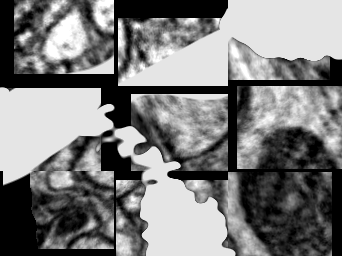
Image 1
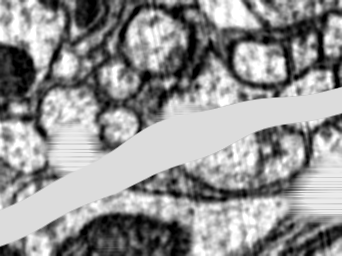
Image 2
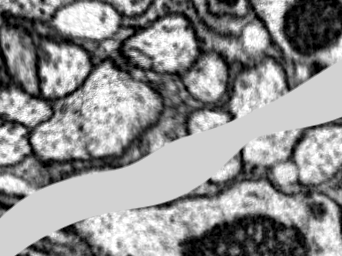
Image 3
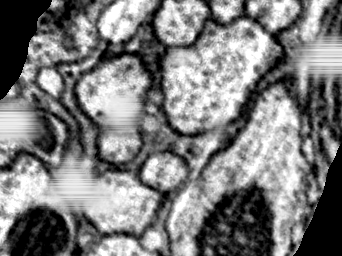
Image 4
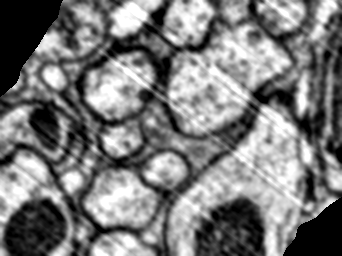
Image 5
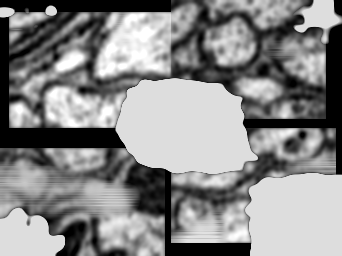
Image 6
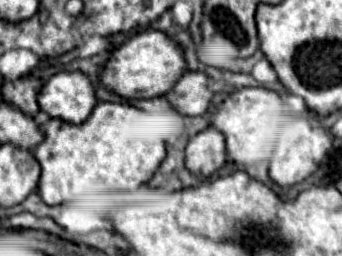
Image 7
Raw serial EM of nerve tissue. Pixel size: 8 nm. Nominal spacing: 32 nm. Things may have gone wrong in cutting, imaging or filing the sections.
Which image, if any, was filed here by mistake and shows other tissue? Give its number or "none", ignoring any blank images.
none

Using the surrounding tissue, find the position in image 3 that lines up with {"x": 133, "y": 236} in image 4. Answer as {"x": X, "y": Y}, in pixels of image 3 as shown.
{"x": 289, "y": 156}

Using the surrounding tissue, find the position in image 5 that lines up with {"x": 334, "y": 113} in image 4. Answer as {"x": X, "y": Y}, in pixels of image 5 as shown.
{"x": 335, "y": 120}

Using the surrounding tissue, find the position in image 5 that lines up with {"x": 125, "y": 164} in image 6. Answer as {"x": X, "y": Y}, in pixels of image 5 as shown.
{"x": 74, "y": 221}

